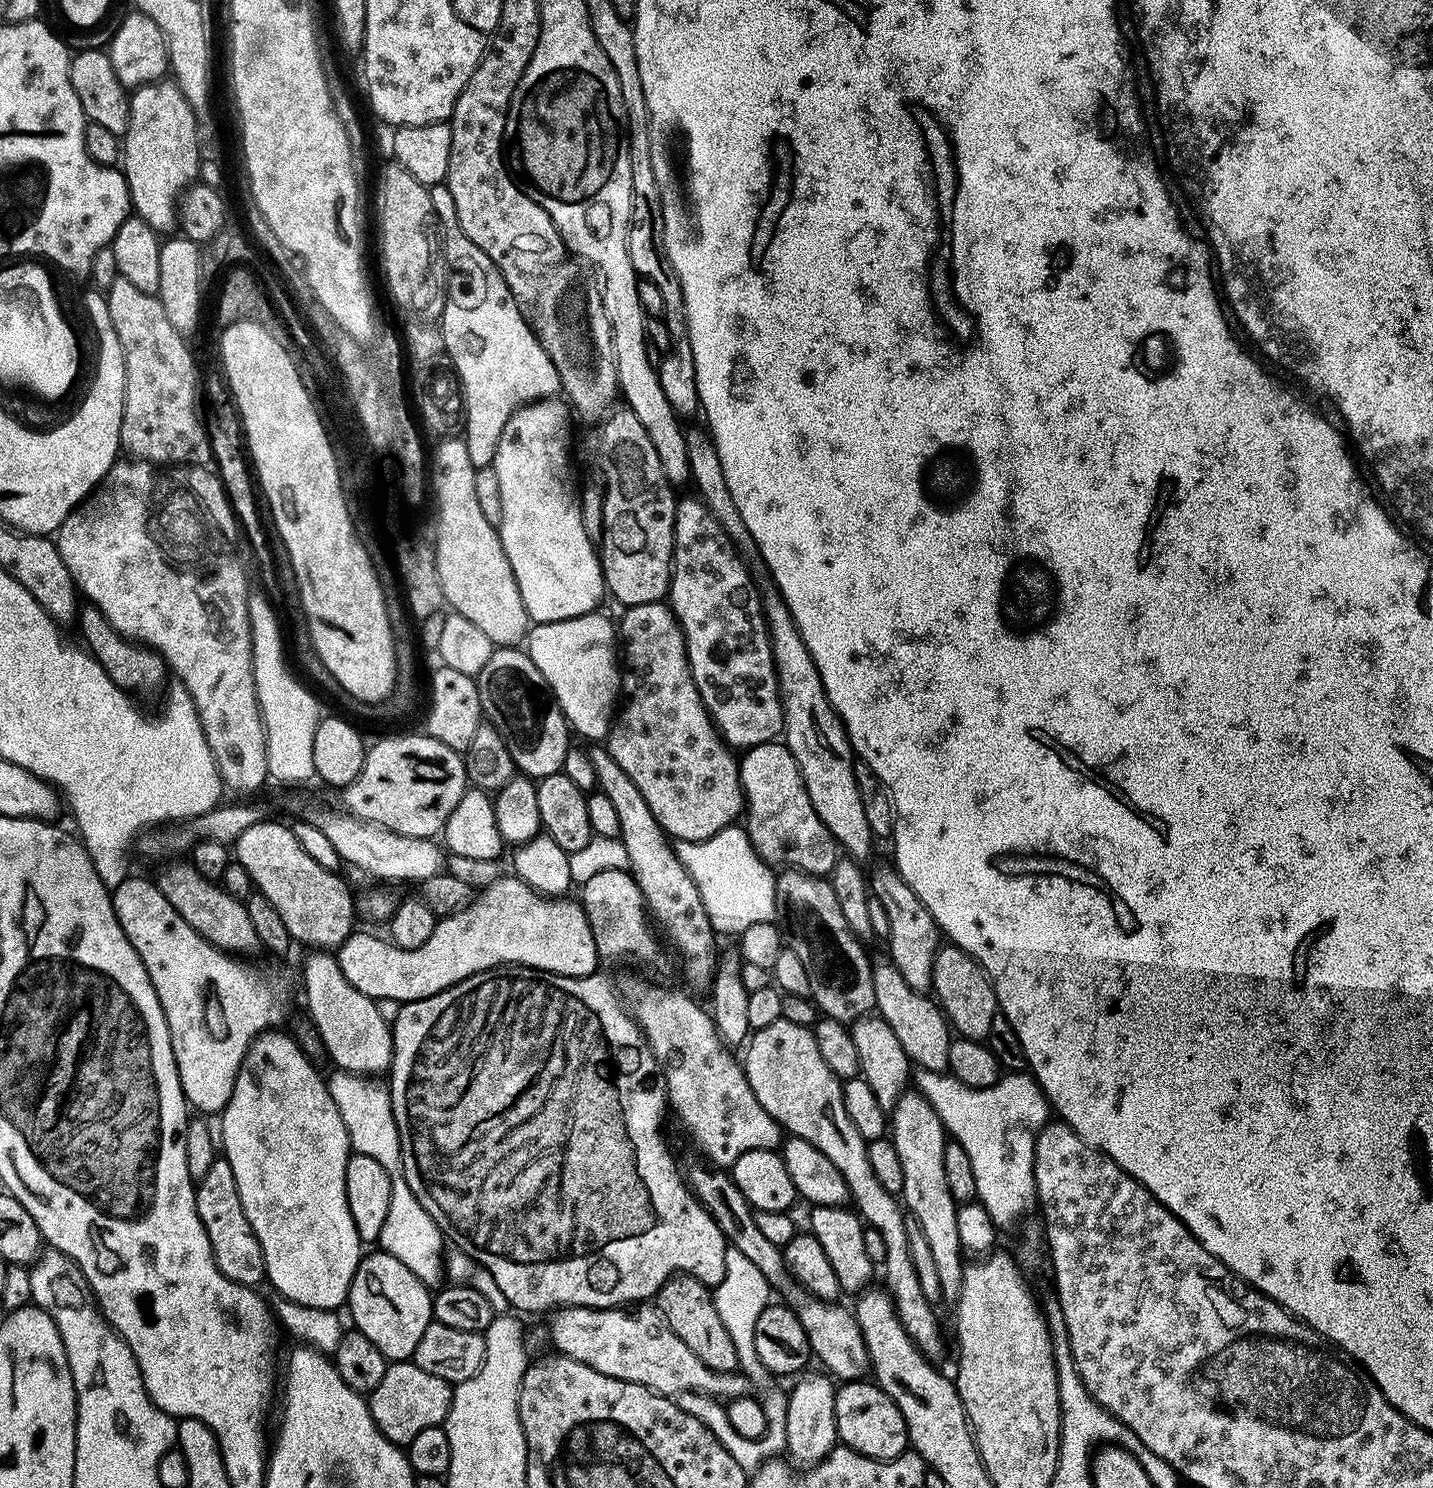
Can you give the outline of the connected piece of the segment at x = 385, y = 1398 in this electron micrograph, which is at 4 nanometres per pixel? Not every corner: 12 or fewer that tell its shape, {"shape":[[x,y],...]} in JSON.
{"shape":[[389,1363],[367,1397],[384,1437],[407,1446],[448,1417],[453,1385]]}

